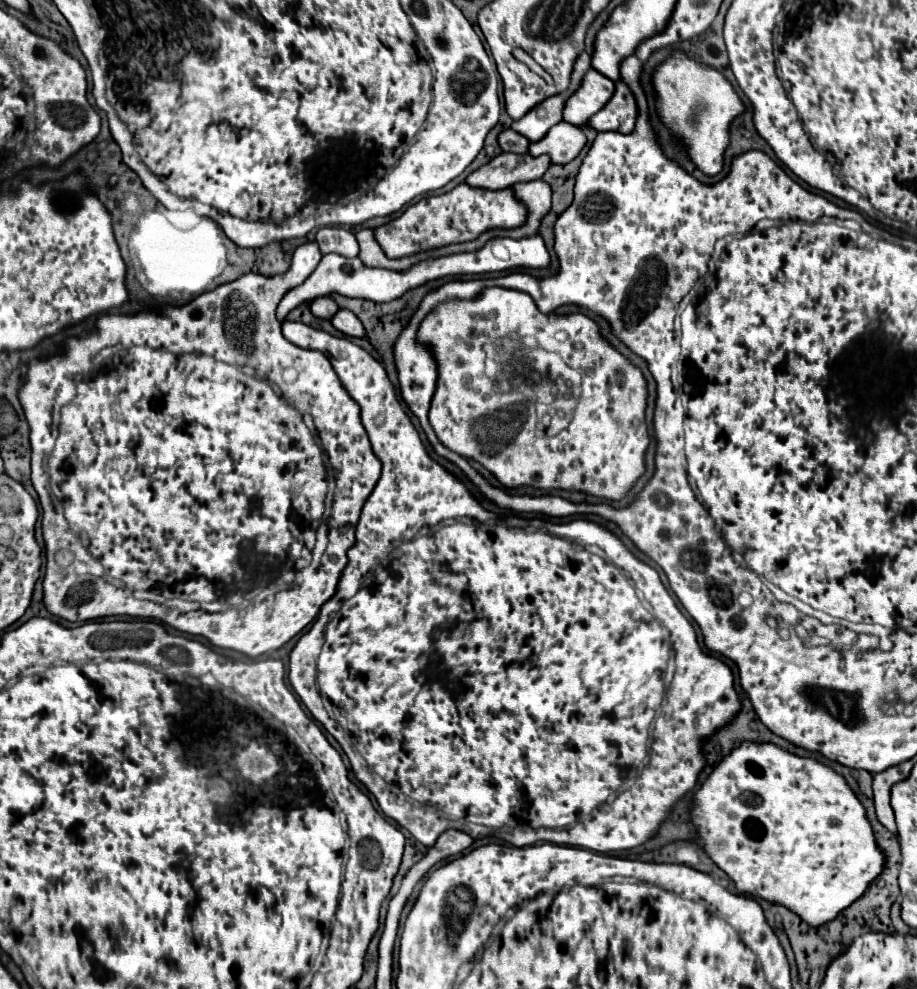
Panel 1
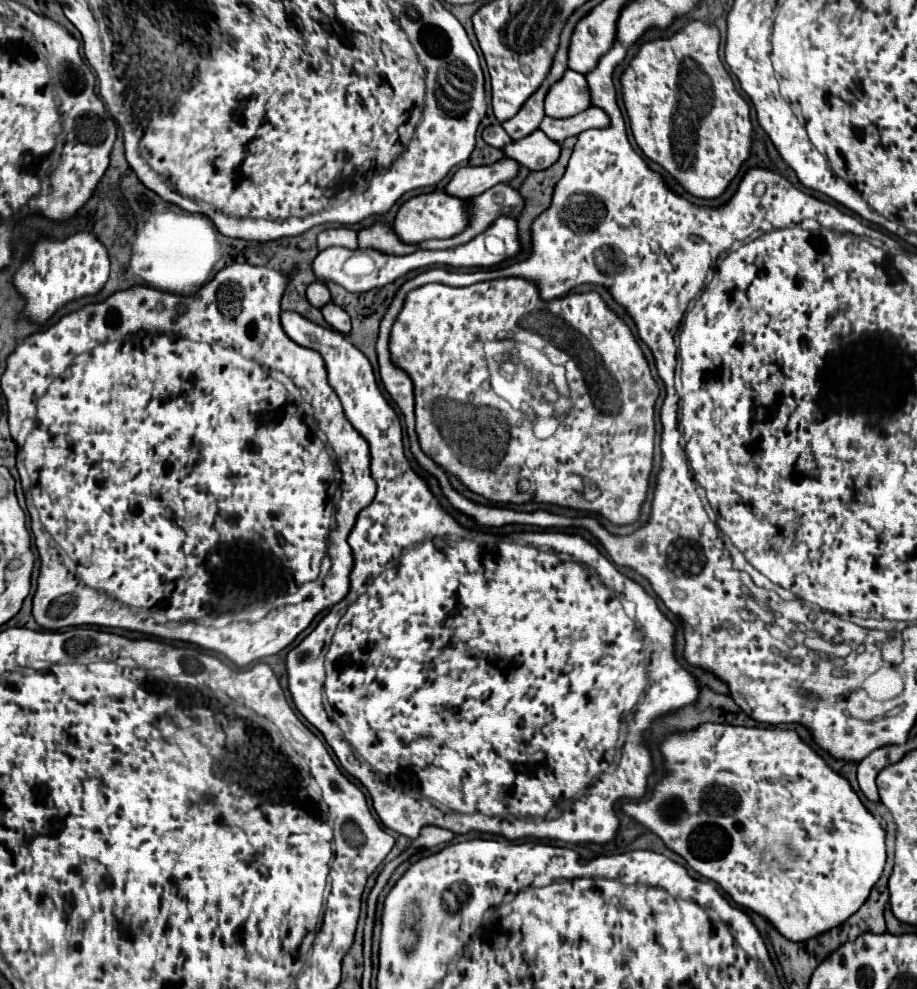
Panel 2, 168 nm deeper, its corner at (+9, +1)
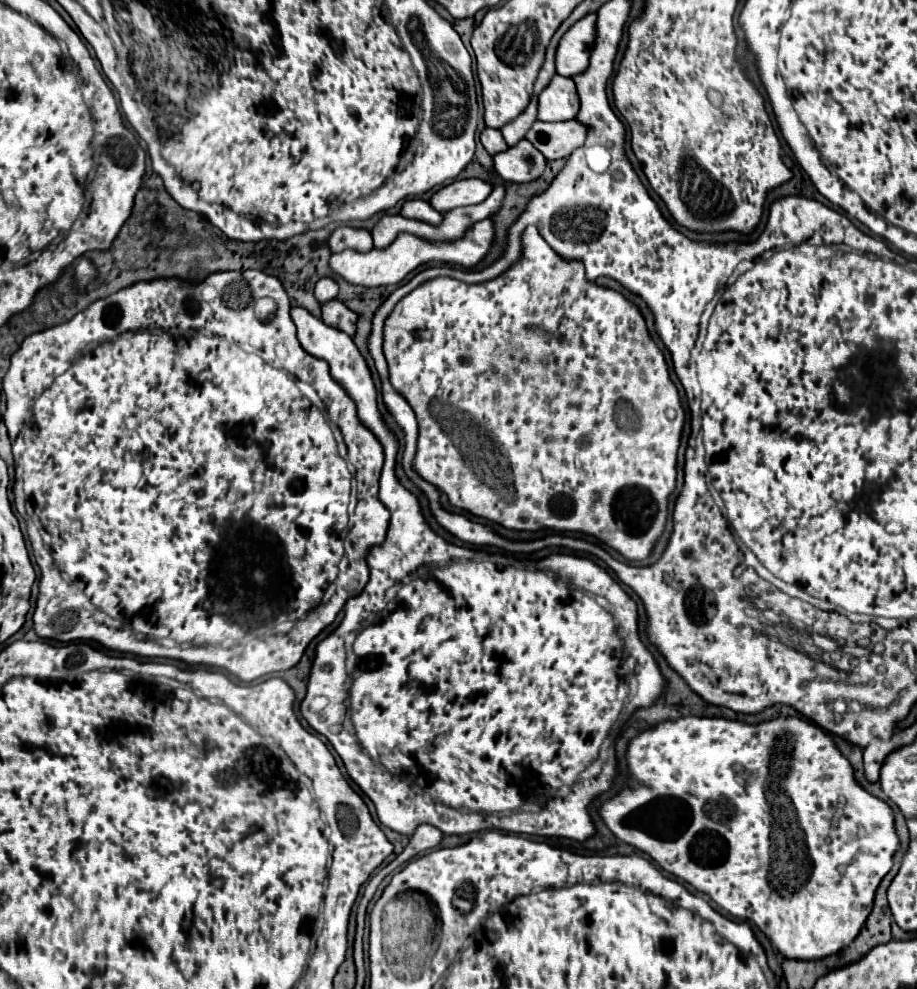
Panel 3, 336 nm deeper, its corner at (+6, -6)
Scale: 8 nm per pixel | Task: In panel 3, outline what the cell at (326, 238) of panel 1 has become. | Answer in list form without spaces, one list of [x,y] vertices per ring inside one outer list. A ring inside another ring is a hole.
[[[340,226],[330,236],[330,248],[332,248],[332,252],[342,252],[346,248],[360,250],[360,252],[370,252],[374,248],[374,242],[372,242],[372,234],[368,230]]]

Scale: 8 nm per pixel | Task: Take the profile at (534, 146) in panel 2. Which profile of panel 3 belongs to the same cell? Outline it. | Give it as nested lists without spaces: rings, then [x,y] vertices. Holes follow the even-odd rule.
[[[522,140],[498,152],[494,156],[494,168],[506,182],[532,182],[544,172],[546,158],[528,140]]]

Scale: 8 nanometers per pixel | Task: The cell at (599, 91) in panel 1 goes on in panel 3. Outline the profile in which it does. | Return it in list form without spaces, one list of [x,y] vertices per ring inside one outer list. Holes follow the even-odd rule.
[[[554,76],[538,96],[538,120],[542,122],[574,120],[578,108],[580,108],[580,100],[572,78]]]

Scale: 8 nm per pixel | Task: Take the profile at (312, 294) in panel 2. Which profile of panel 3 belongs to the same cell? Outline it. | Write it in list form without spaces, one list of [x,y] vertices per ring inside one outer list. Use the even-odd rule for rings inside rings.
[[[322,278],[322,280],[316,282],[314,294],[316,294],[316,300],[320,304],[324,304],[328,300],[334,300],[338,296],[338,284],[332,278]]]

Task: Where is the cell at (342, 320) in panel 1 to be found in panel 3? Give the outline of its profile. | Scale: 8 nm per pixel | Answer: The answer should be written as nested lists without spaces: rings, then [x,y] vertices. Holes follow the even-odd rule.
[[[330,300],[322,304],[322,322],[346,332],[348,336],[354,336],[356,332],[356,314],[348,310],[340,300]]]

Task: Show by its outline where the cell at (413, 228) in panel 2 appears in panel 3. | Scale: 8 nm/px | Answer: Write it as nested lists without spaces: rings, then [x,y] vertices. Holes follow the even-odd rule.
[[[406,200],[402,206],[402,216],[422,220],[422,222],[430,222],[430,224],[442,222],[442,214],[436,212],[430,206],[430,202],[426,202],[426,200]]]

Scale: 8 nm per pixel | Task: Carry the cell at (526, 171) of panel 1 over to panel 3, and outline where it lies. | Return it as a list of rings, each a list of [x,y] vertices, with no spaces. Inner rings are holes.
[[[468,178],[468,180],[458,180],[458,182],[452,182],[452,184],[440,188],[430,198],[430,204],[434,210],[444,214],[458,206],[480,204],[490,196],[490,192],[492,192],[490,182],[480,180],[480,178]]]

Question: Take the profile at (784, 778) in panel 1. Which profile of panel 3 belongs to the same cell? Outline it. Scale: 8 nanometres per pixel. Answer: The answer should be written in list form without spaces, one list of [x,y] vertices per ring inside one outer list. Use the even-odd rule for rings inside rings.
[[[684,716],[676,720],[664,720],[654,728],[634,736],[628,742],[626,764],[628,786],[598,806],[600,818],[618,840],[624,840],[626,844],[642,852],[648,852],[662,870],[672,872],[676,878],[687,882],[692,889],[708,894],[730,916],[754,922],[778,948],[778,952],[782,952],[790,960],[820,960],[838,954],[858,936],[872,910],[876,888],[882,882],[882,878],[890,872],[892,858],[900,850],[900,840],[894,828],[892,808],[884,800],[868,794],[856,782],[852,764],[836,748],[832,736],[826,734],[820,726],[796,716],[780,716],[760,724],[746,724],[726,718]]]

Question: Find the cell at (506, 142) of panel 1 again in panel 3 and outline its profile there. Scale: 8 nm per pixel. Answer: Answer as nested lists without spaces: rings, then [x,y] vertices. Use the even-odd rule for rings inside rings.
[[[484,128],[482,134],[480,134],[480,142],[482,142],[482,146],[486,148],[486,152],[490,156],[494,156],[500,150],[506,150],[508,148],[506,142],[504,142],[504,138],[502,138],[502,134],[498,130],[494,130],[494,128]]]

